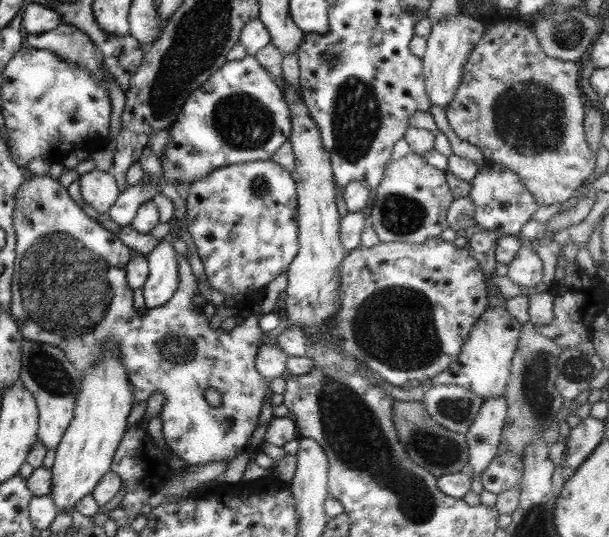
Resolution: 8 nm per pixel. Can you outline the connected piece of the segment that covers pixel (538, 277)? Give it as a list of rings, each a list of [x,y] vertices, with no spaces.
[[[520,245],[514,260],[508,265],[508,279],[519,287],[541,288],[542,273],[542,263],[536,253]]]

